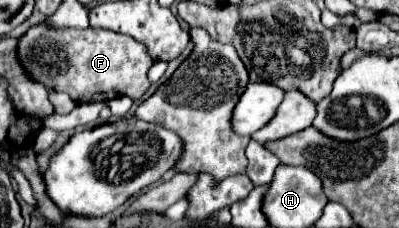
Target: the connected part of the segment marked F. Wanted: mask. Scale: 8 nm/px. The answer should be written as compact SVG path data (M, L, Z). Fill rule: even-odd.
M46 20L40 24L34 24L20 40L18 40L18 60L24 72L38 84L44 84L48 92L66 92L74 102L108 102L118 96L128 96L132 100L138 100L148 88L150 80L146 76L148 68L154 64L152 58L146 54L146 48L132 40L132 36L116 34L112 30L102 28L58 28L48 24Z

